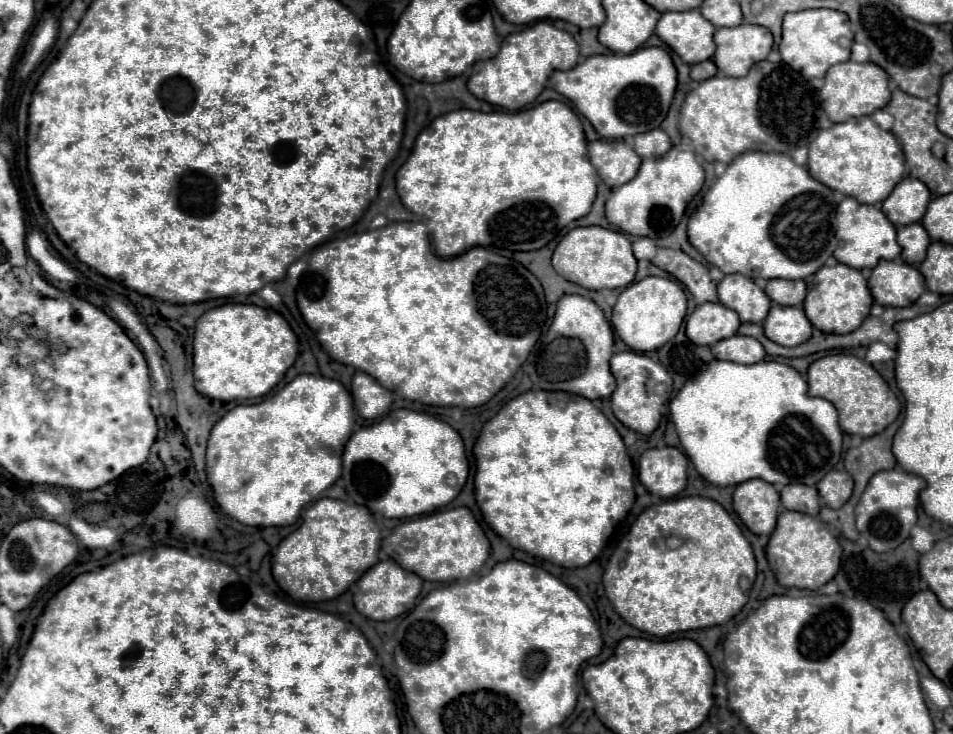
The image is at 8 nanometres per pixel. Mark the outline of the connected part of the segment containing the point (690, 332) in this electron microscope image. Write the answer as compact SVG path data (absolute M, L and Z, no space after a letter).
M703 303L687 319L687 337L695 345L713 345L737 333L741 321L733 309L721 303Z

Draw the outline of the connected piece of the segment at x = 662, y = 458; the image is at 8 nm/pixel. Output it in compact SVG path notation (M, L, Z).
M675 447L649 449L639 459L639 481L649 493L671 499L687 485L687 457Z

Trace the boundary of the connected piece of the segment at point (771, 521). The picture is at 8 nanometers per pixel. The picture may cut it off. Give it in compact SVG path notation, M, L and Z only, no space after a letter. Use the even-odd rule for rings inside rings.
M751 479L735 487L735 513L755 535L771 535L779 515L779 505L777 489L763 479Z

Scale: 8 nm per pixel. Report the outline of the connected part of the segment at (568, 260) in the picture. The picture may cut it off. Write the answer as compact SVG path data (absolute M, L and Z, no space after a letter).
M575 227L557 245L553 253L555 271L571 283L585 289L619 289L633 283L637 259L631 251L631 241L621 233L605 227Z

